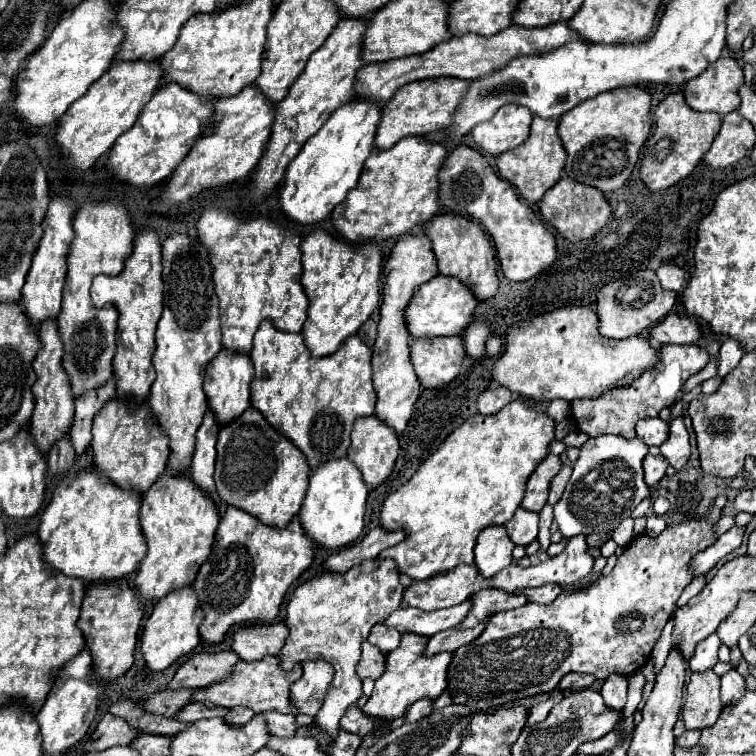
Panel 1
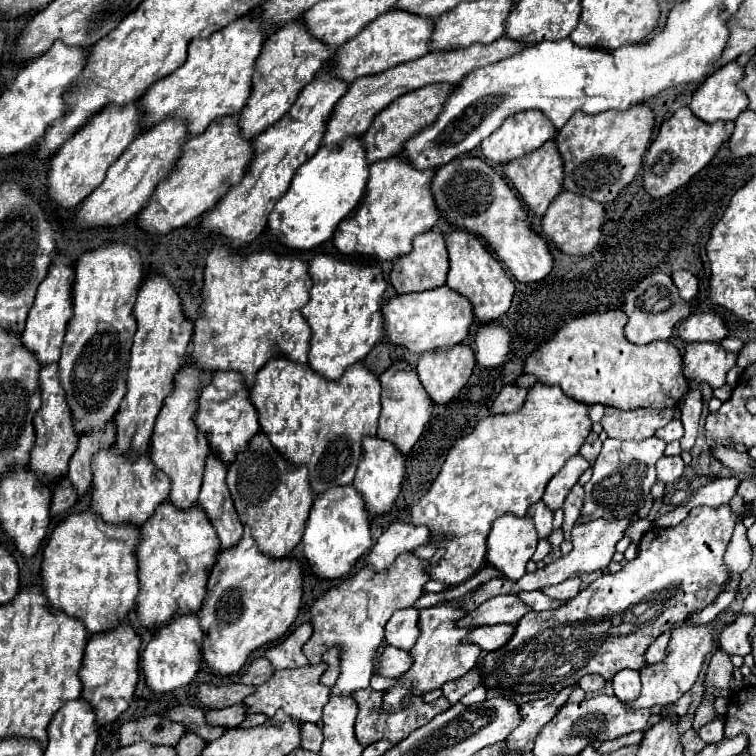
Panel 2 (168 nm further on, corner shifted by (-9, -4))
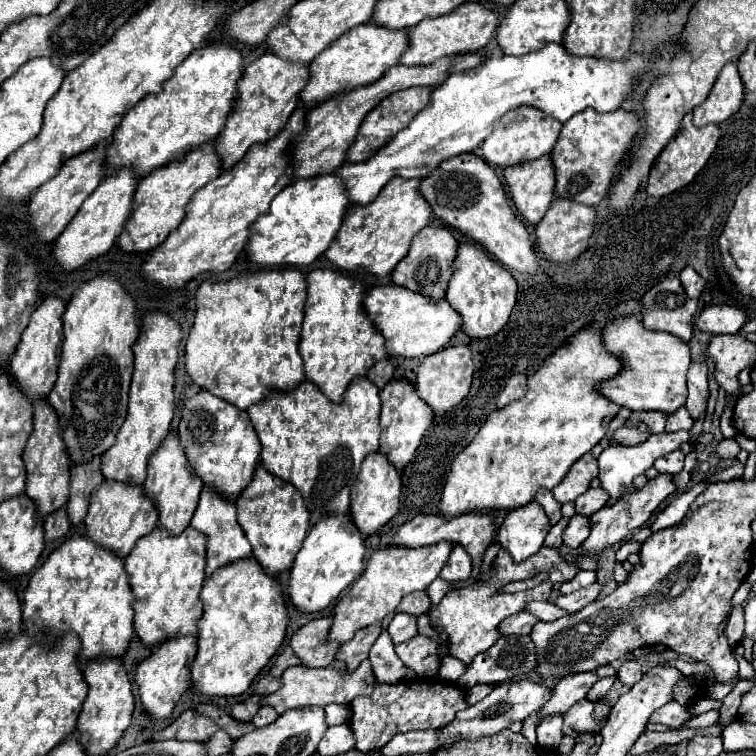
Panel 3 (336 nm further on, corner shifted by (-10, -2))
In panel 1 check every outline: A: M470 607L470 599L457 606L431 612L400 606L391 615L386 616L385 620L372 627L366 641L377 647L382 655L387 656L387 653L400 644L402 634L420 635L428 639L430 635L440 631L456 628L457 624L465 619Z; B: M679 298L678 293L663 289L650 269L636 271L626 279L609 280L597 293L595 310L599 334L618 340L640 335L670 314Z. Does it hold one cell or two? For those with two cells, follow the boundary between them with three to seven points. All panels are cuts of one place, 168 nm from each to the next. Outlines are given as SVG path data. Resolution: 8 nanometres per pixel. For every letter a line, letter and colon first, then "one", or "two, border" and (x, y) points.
A: two, border (381, 624), (392, 627), (401, 634)
B: one

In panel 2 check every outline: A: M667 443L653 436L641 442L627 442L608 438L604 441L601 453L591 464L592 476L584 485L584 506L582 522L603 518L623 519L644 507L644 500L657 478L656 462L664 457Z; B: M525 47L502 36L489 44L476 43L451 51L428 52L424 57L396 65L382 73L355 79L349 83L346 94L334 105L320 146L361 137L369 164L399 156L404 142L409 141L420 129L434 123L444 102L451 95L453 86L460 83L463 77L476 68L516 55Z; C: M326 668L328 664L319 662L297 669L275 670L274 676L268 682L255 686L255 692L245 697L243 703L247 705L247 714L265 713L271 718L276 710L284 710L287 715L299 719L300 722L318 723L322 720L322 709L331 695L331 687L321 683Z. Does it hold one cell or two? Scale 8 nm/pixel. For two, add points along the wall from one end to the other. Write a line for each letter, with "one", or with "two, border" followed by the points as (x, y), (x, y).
A: one
B: two, border (452, 86), (447, 82), (435, 82), (425, 84), (396, 97), (371, 121), (360, 136)
C: one

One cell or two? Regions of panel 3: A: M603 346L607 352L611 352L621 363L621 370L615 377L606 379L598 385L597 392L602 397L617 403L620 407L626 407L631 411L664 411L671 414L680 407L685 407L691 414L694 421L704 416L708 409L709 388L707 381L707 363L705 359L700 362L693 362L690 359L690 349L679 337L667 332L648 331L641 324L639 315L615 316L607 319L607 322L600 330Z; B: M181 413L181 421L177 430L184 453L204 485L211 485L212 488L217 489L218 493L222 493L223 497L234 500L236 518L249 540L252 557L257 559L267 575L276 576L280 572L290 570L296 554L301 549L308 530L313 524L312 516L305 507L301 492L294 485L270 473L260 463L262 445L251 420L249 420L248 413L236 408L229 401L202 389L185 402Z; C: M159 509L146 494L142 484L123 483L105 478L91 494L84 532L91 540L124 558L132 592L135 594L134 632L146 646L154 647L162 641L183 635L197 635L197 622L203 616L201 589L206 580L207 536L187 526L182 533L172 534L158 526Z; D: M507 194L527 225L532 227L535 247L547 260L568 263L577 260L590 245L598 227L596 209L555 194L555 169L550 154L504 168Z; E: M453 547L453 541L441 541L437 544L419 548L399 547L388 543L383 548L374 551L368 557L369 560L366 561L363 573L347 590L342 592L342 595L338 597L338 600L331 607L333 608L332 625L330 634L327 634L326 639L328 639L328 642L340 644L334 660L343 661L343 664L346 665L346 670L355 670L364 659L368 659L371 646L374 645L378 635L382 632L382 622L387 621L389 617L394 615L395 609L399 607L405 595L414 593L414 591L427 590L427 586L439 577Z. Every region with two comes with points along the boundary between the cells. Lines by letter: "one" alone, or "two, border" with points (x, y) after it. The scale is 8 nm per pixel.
A: two, border (691, 361), (687, 366), (685, 376), (687, 396), (684, 405)
B: two, border (259, 461), (254, 467), (250, 481), (234, 500)
C: two, border (157, 526), (143, 535), (123, 557)
D: two, border (556, 197), (552, 200), (544, 215), (532, 227)
E: two, border (381, 622), (368, 624), (360, 628), (348, 640), (340, 644)

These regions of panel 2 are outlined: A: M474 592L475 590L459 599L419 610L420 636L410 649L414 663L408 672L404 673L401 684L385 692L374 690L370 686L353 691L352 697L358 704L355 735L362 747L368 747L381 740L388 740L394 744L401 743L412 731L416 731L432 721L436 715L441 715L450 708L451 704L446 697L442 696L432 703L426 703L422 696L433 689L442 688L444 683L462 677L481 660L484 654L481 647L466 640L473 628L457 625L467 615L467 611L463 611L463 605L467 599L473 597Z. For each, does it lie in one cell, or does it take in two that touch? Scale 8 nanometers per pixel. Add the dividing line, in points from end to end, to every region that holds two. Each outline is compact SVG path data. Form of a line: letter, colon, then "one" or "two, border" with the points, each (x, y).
A: two, border (385, 692), (382, 705), (392, 710), (402, 705), (408, 694), (421, 696)

